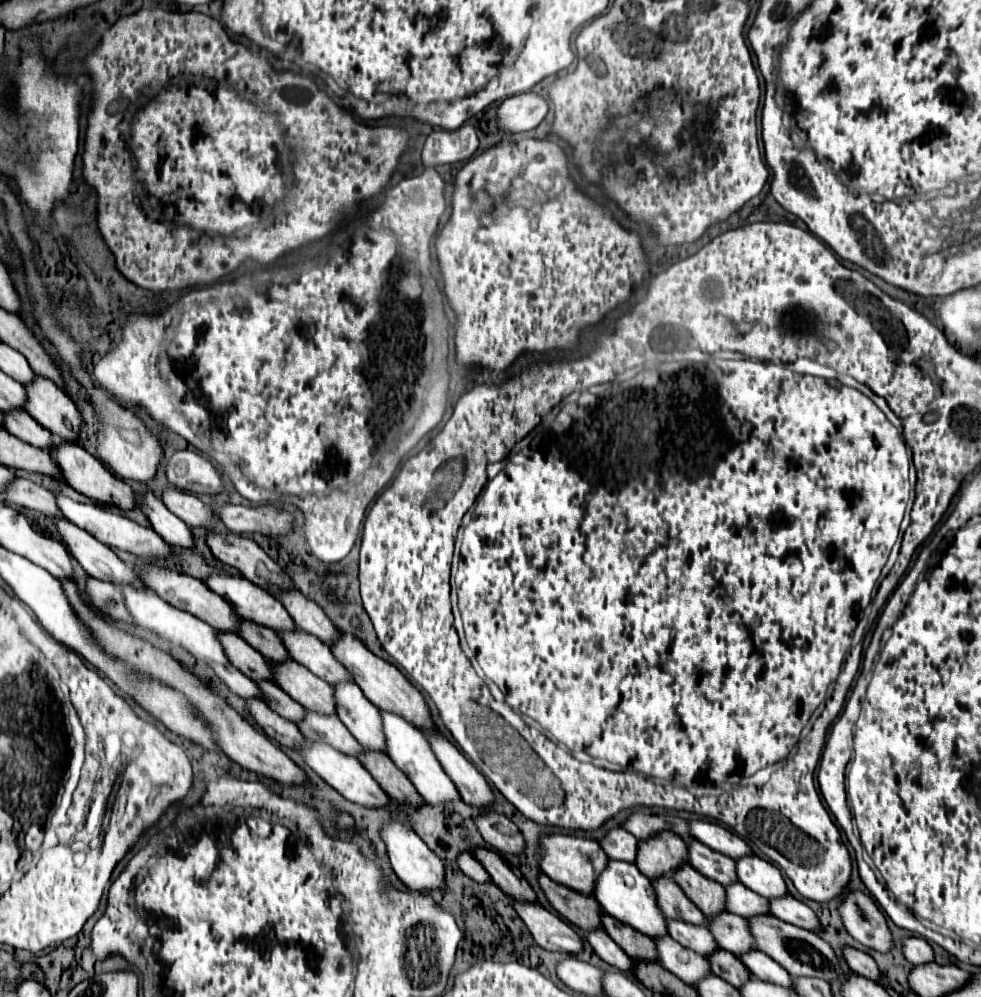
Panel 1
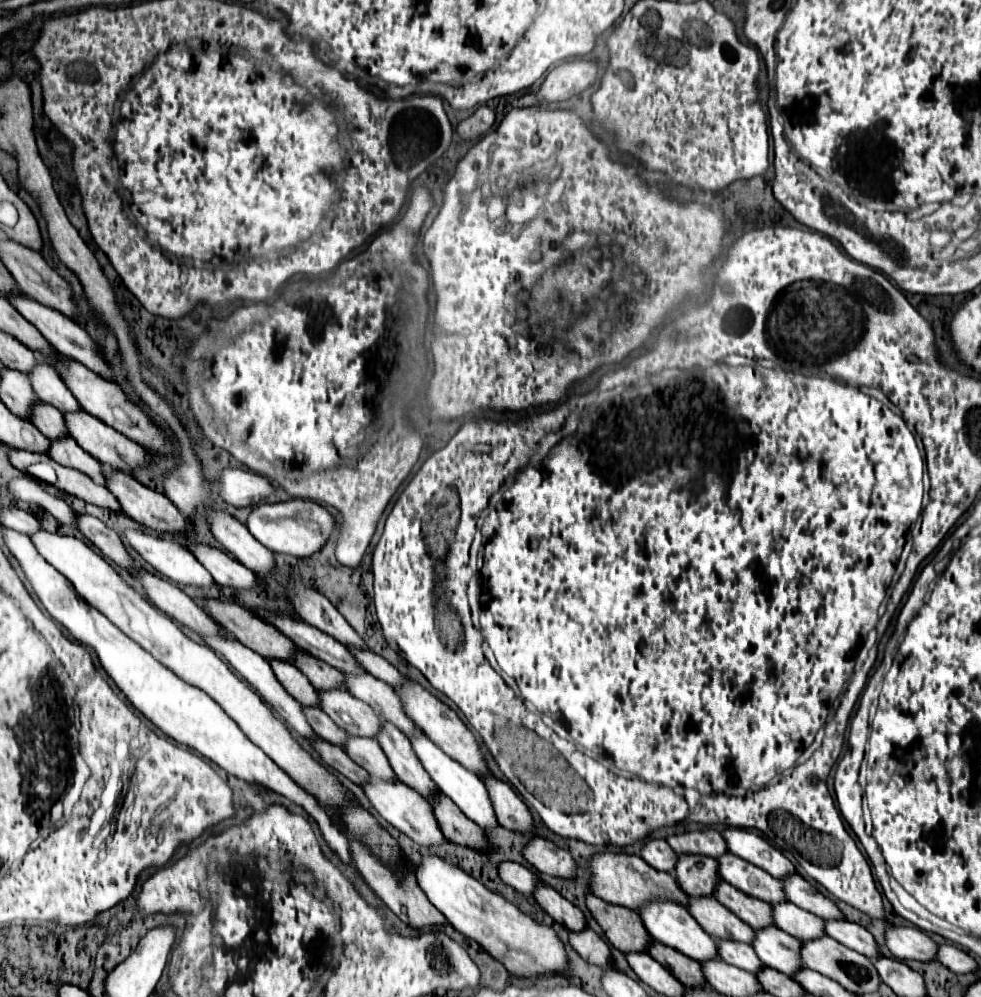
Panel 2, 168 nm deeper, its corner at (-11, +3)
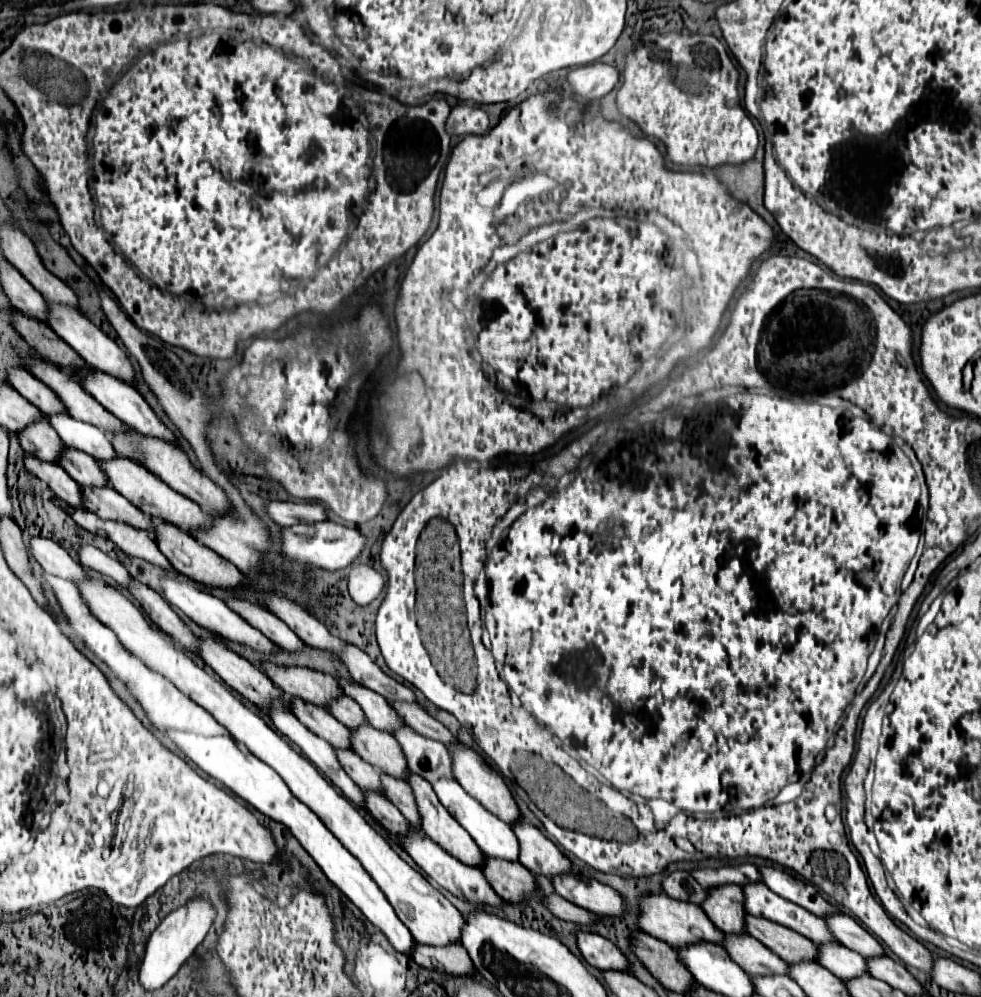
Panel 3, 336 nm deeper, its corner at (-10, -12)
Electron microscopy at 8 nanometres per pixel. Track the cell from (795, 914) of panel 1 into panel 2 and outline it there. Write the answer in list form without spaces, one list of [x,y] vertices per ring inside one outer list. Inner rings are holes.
[[[823,919],[823,925],[825,925],[827,935],[833,937],[835,941],[843,943],[845,947],[855,949],[873,961],[879,957],[875,939],[865,927],[845,921],[845,919]]]

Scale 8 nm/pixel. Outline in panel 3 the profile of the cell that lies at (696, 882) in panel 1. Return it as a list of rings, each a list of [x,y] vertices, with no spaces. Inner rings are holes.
[[[746,916],[746,930],[750,936],[760,940],[764,946],[768,946],[772,952],[776,952],[782,960],[790,964],[800,964],[804,960],[808,962],[818,960],[818,948],[814,942],[806,940],[798,932],[784,928],[776,922],[770,922],[766,918]]]

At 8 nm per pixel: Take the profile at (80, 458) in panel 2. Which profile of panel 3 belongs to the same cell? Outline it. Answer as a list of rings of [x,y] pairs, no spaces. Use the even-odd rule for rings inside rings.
[[[82,488],[84,506],[102,520],[124,522],[136,530],[154,534],[154,522],[114,488]]]

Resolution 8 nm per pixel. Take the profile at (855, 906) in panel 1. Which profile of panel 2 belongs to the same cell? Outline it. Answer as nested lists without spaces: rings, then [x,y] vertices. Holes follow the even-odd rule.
[[[885,927],[885,945],[893,953],[893,957],[931,961],[935,959],[935,943],[915,927]]]

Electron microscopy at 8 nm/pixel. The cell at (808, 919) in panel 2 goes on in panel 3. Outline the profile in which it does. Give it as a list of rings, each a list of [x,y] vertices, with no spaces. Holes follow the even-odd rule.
[[[822,944],[820,948],[820,964],[834,972],[834,976],[842,980],[852,980],[862,974],[868,974],[868,960],[846,946],[840,944]]]

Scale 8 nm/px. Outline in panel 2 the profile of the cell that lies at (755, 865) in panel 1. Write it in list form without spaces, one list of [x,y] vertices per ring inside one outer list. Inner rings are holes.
[[[791,873],[781,881],[783,881],[783,891],[787,895],[787,901],[795,903],[797,907],[815,913],[819,917],[839,917],[839,919],[843,917],[837,905],[827,897],[823,897],[817,889],[813,889],[801,875]]]

